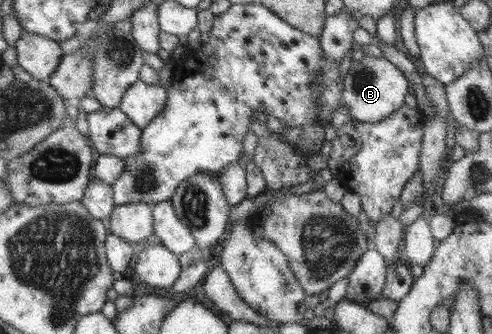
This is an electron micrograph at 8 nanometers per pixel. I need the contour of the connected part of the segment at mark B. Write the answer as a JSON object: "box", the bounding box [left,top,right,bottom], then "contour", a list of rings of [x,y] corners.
{"box":[341,55,410,123],"contour":[[[358,55],[353,59],[345,75],[341,105],[349,110],[350,118],[353,120],[377,123],[392,115],[393,111],[398,111],[405,104],[404,99],[410,86],[405,74],[383,55],[380,57]]]}

